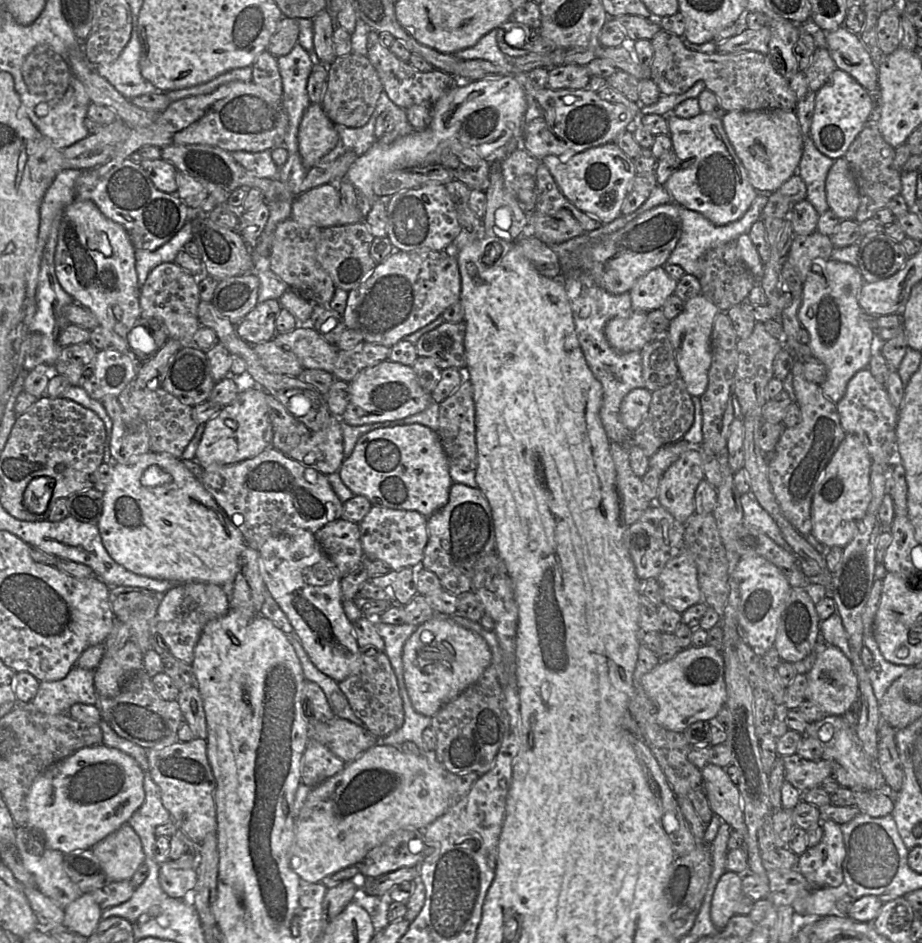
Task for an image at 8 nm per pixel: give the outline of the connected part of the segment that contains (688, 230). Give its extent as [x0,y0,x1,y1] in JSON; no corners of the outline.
[666,193,770,279]

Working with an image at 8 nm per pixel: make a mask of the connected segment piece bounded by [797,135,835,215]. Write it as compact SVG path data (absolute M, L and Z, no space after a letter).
M810 135L804 136L803 153L797 173L806 184L806 199L819 215L830 209L826 197L826 178L834 162L834 159L818 150Z

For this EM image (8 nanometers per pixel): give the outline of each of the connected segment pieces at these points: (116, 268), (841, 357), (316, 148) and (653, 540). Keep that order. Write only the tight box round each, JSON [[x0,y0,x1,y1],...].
[[54,200,141,358],[798,258,875,403],[297,103,338,169],[624,502,685,580]]

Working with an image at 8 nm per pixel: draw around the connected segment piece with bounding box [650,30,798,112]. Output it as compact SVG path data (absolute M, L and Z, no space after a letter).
M660 30L651 39L651 43L653 60L650 66L650 79L658 86L661 95L682 94L689 90L697 81L703 81L705 88L716 95L721 107L726 112L768 109L796 110L798 100L795 92L790 87L789 80L776 71L768 55L756 51L741 51L730 54L701 53L688 49L680 37L664 30Z

